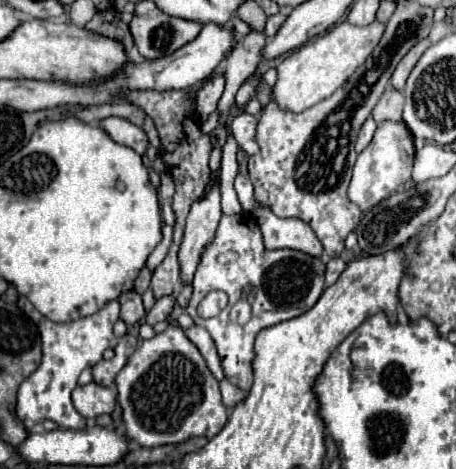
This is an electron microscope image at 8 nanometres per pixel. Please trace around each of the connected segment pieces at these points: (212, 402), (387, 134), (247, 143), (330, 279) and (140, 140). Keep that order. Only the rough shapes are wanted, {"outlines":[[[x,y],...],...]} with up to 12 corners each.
{"outlines":[[[180,328],[118,372],[126,436],[210,440],[228,408]],[[382,122],[358,154],[348,198],[362,212],[410,182],[406,124]],[[246,110],[232,120],[230,130],[240,150],[258,152],[256,116]],[[326,258],[326,286],[338,280],[346,262]],[[104,118],[98,126],[118,144],[146,152],[144,130],[124,118]]]}

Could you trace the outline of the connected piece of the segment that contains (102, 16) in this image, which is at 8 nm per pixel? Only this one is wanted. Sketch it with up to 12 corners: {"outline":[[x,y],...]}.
{"outline":[[114,8],[96,12],[86,24],[92,32],[120,40],[134,54],[134,40]]}

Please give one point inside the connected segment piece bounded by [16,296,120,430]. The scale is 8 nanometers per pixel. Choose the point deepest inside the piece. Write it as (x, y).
(67, 349)

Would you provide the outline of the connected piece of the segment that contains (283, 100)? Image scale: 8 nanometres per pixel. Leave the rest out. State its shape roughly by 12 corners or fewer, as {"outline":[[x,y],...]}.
{"outline":[[336,24],[276,70],[272,98],[302,112],[334,94],[386,24]]}

